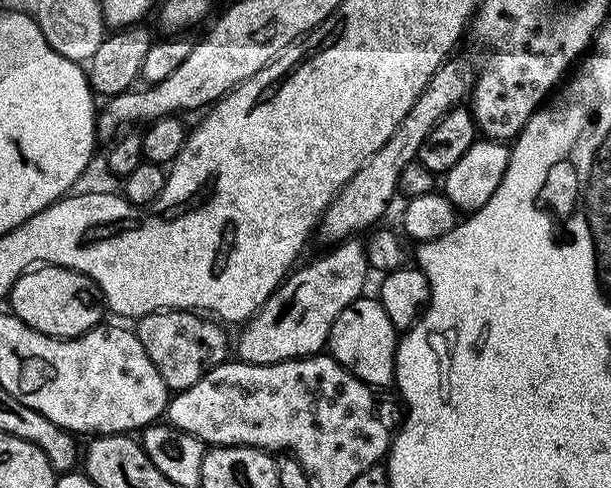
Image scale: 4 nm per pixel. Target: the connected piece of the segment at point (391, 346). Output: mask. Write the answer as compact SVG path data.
M361 296L356 298L342 312L338 312L338 320L330 328L327 353L342 368L349 370L353 376L367 386L393 385L396 377L396 344L398 331L390 324L390 316L386 316L386 308L382 308L379 297Z

